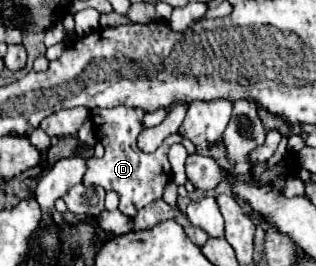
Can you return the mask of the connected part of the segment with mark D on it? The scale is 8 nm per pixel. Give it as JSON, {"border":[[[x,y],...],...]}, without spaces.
{"border":[[[115,106],[115,108],[101,108],[101,110],[91,110],[91,120],[95,124],[95,136],[105,148],[105,156],[101,160],[87,160],[87,170],[83,176],[85,186],[101,186],[105,190],[113,190],[119,194],[119,210],[133,218],[143,206],[151,204],[153,200],[159,200],[165,188],[165,182],[171,180],[171,164],[167,160],[167,150],[173,142],[183,142],[189,154],[195,152],[193,142],[181,138],[179,134],[171,134],[169,138],[163,140],[163,144],[151,152],[145,154],[137,148],[137,136],[143,130],[141,118],[145,110],[139,108],[127,108],[127,106]]]}

